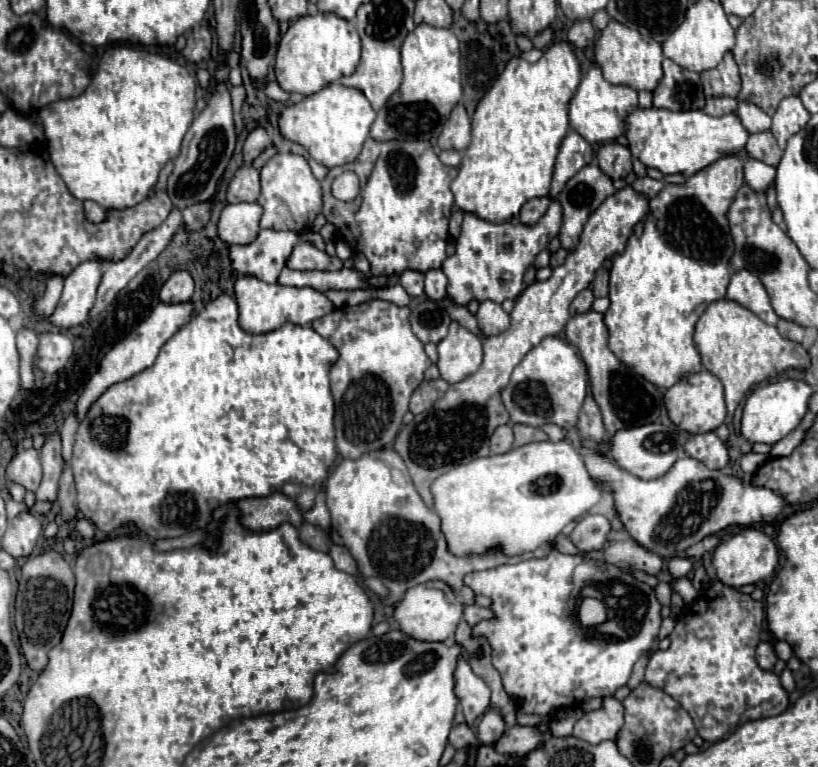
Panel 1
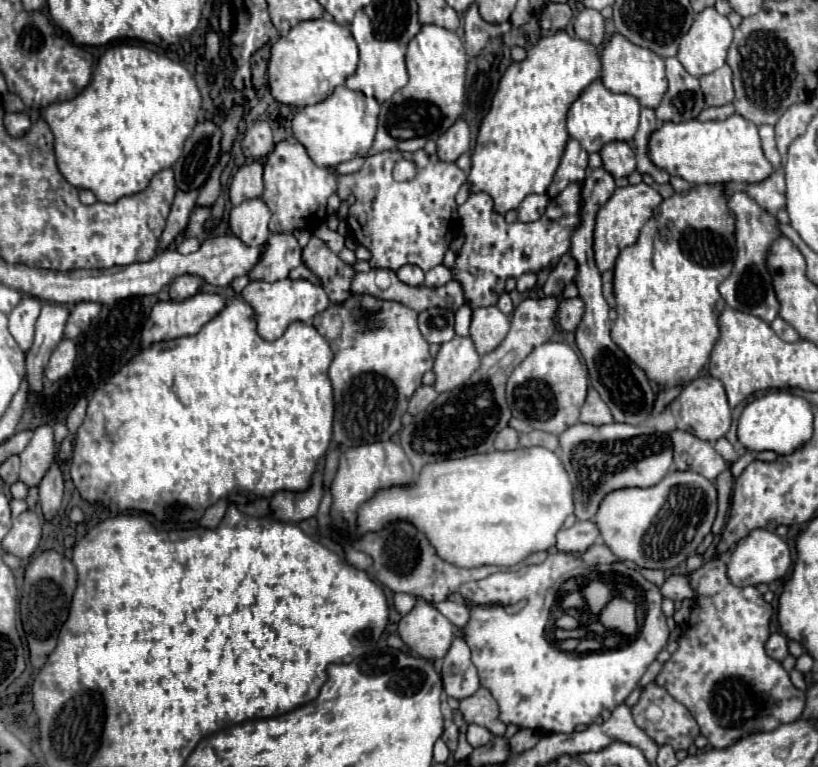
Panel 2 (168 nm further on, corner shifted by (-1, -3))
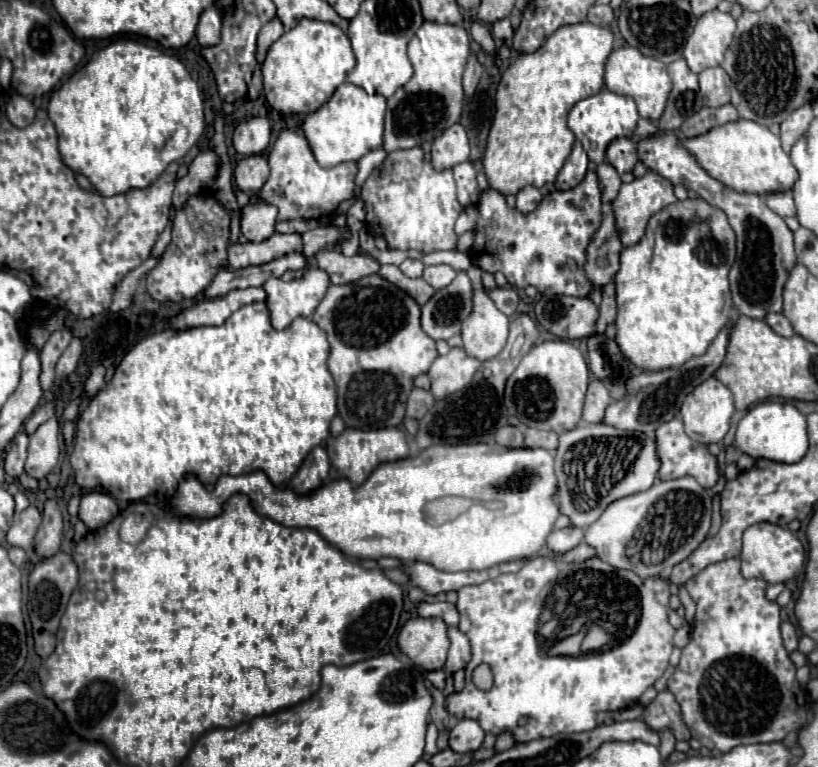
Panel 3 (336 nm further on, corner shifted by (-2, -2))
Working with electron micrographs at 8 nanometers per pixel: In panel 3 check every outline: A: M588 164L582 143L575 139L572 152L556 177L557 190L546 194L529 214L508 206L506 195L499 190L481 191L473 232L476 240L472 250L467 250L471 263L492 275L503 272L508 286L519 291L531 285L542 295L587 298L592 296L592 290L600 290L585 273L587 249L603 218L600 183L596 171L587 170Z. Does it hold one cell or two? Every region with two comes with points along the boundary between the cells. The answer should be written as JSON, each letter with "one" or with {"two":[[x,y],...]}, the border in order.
{"A":{"two":[[587,170],[578,183],[568,189],[557,190]]}}

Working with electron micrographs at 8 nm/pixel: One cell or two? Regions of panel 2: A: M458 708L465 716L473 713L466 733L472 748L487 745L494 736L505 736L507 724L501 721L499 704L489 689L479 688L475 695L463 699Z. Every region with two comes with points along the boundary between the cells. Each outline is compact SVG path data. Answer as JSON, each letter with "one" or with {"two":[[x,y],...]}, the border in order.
{"A":{"two":[[470,722],[481,724],[493,736]]}}

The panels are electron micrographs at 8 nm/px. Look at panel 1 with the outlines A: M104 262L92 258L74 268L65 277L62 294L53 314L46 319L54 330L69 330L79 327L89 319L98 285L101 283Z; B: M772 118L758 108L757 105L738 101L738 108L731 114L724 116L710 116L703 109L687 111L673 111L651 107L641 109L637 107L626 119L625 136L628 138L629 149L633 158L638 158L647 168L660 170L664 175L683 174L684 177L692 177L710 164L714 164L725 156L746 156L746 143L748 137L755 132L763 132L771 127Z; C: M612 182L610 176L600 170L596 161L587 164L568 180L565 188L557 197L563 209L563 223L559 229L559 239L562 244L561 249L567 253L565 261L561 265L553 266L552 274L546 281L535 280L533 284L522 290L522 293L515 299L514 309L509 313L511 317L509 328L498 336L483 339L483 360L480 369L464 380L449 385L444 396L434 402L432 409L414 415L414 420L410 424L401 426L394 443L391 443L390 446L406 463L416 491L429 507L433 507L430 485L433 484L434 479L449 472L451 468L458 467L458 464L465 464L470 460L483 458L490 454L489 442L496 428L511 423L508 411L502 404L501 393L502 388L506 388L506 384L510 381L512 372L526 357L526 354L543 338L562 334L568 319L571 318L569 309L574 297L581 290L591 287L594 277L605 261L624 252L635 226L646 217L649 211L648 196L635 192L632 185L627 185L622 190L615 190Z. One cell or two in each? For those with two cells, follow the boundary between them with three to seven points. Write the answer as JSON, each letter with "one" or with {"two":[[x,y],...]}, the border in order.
{"A":"one","B":{"two":[[734,113],[737,115],[742,126],[750,134]]},"C":{"two":[[615,190],[590,213],[583,225],[578,243],[572,251],[567,253]]}}

